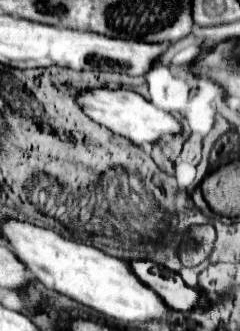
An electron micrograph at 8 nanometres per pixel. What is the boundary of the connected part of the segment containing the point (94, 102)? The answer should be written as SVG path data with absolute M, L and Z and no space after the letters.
M98 88L98 90L84 90L84 92L78 92L76 94L76 104L80 106L80 110L90 118L94 120L96 124L108 128L110 132L118 134L118 136L124 136L128 138L130 142L134 144L142 144L142 142L158 142L162 134L178 134L182 130L180 122L164 112L164 110L158 110L154 108L148 100L144 100L140 94L132 92L132 90L124 90L124 88L118 88L118 90L110 90L110 88Z

